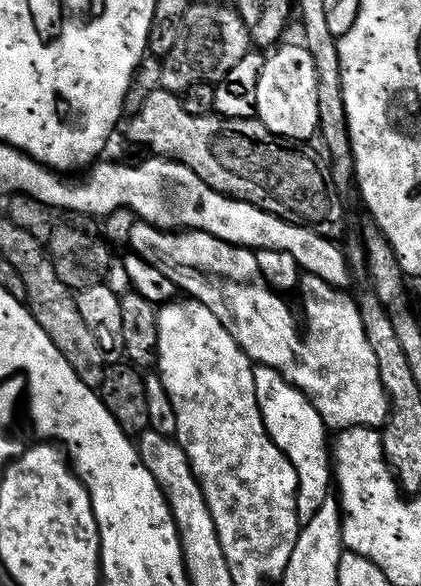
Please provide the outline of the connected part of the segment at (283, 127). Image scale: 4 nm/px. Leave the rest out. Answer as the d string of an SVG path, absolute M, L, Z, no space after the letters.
M300 43L281 44L271 56L265 60L262 75L258 79L256 117L274 135L285 137L287 141L311 142L311 137L315 138L320 131L318 70L314 68L314 59Z

